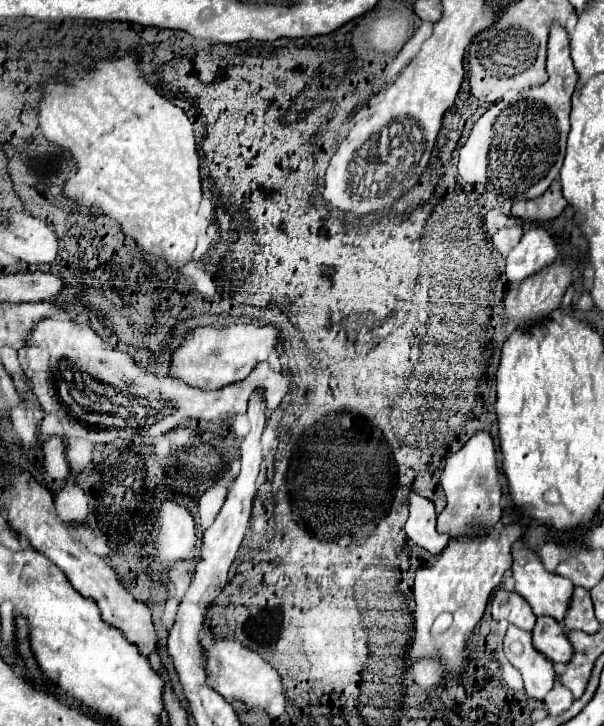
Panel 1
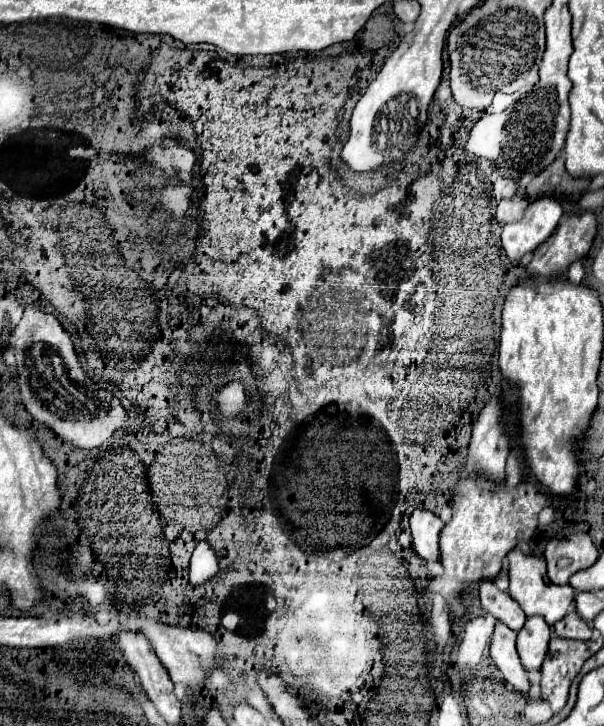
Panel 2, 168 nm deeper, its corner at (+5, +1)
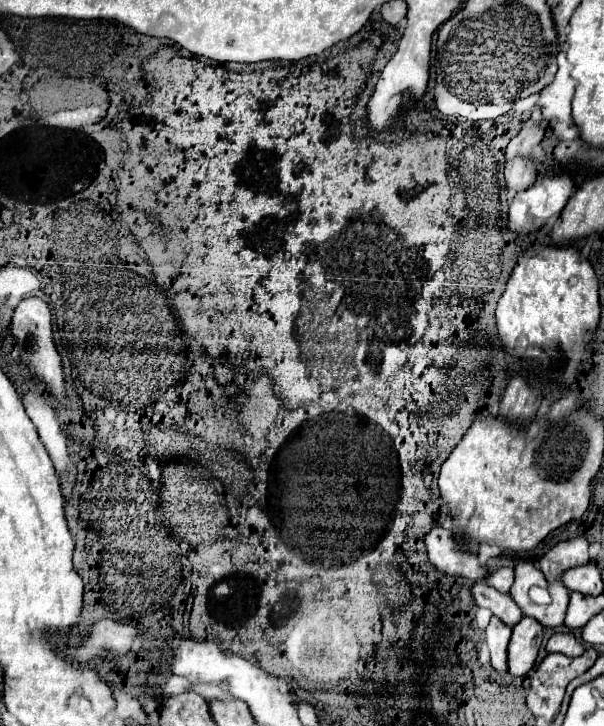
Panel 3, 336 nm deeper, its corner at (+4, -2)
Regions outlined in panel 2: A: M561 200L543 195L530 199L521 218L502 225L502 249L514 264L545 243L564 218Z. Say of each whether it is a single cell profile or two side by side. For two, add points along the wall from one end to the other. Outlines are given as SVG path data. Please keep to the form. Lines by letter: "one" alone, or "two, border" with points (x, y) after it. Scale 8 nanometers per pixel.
A: one

